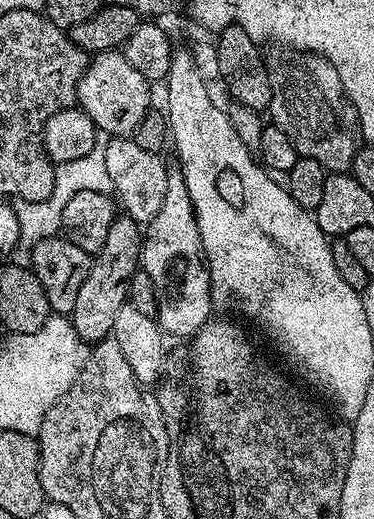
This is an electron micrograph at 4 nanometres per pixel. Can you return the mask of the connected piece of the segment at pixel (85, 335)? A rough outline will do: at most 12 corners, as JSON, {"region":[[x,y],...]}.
{"region":[[119,215],[75,295],[82,342],[112,334],[141,265],[143,229]]}

